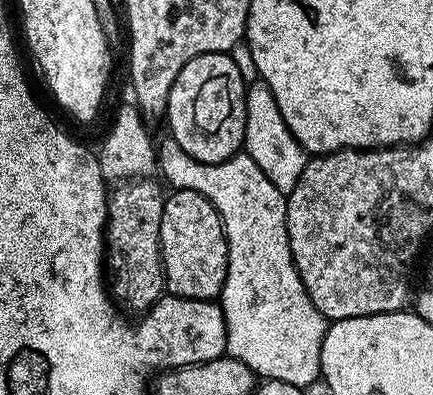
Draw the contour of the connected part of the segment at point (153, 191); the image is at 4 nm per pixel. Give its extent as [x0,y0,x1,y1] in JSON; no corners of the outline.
[105,178,165,314]

